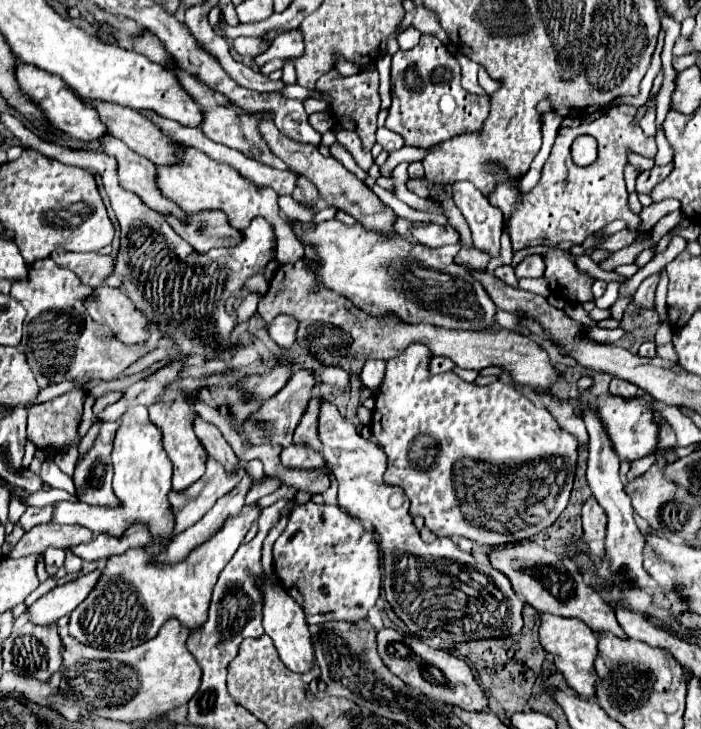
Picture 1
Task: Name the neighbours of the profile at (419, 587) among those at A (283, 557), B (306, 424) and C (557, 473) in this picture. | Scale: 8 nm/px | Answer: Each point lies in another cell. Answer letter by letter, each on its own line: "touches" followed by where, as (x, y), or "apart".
A: touches (380, 551)
B: touches (317, 425)
C: touches (390, 483)

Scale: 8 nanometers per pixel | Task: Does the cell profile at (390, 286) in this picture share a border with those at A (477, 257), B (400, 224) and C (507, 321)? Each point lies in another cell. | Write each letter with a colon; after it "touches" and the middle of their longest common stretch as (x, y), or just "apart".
A: touches (454, 260)
B: touches (402, 236)
C: touches (495, 320)

